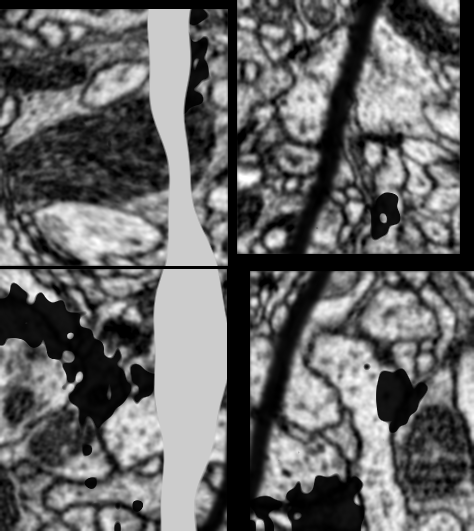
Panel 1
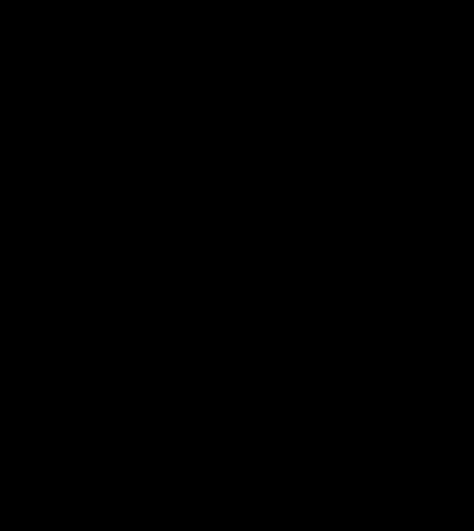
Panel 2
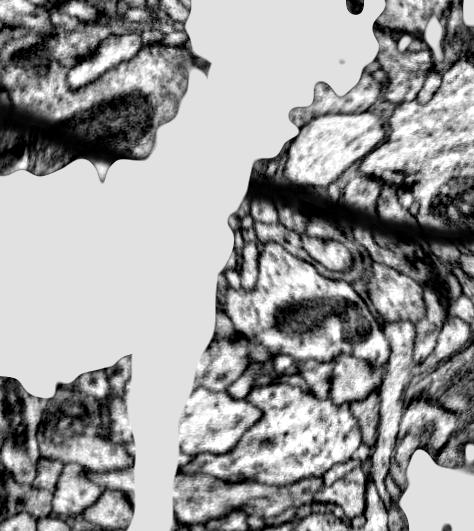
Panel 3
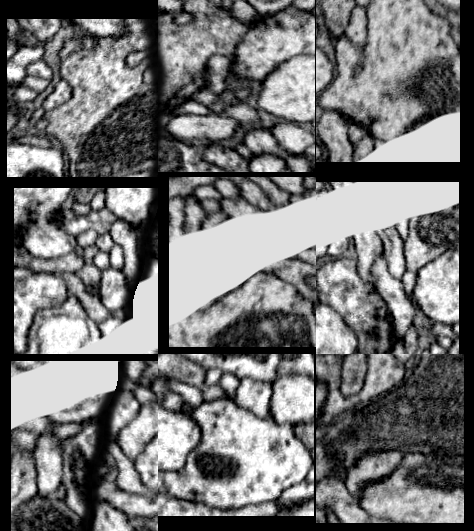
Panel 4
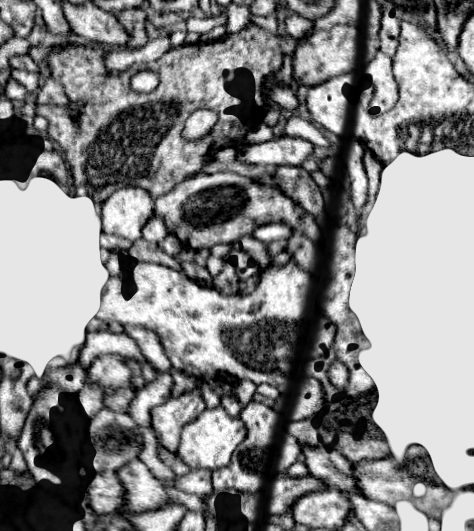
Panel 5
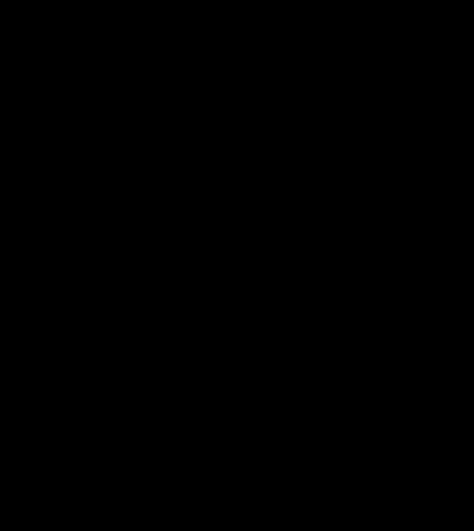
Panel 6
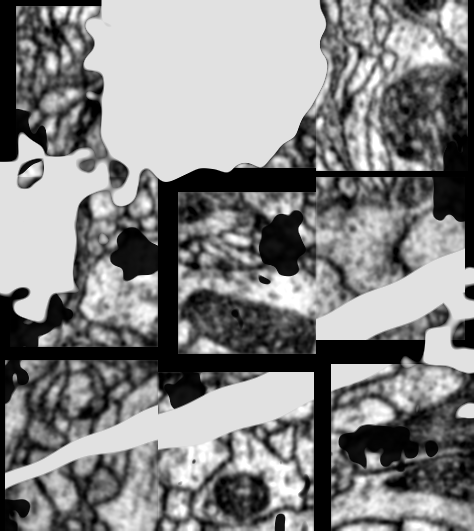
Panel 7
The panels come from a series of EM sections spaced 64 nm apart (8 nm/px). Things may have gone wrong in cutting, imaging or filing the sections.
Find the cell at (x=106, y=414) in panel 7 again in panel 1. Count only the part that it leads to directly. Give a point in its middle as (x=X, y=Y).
(x=80, y=516)

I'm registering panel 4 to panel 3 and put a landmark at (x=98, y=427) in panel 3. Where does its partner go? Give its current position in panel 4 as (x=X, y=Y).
(x=122, y=477)

